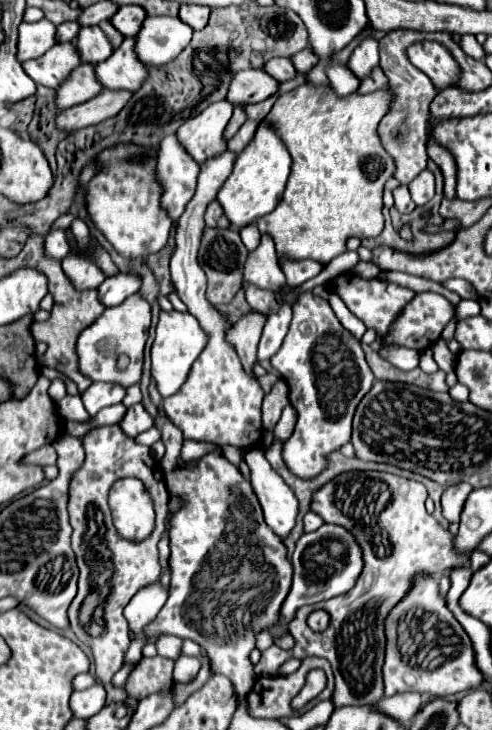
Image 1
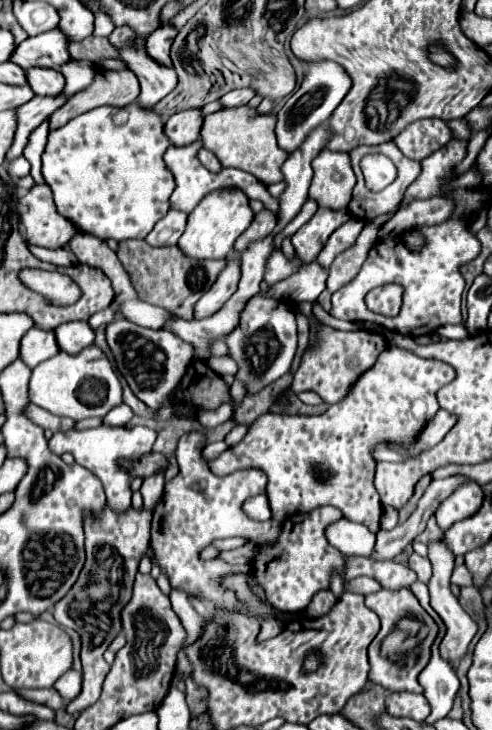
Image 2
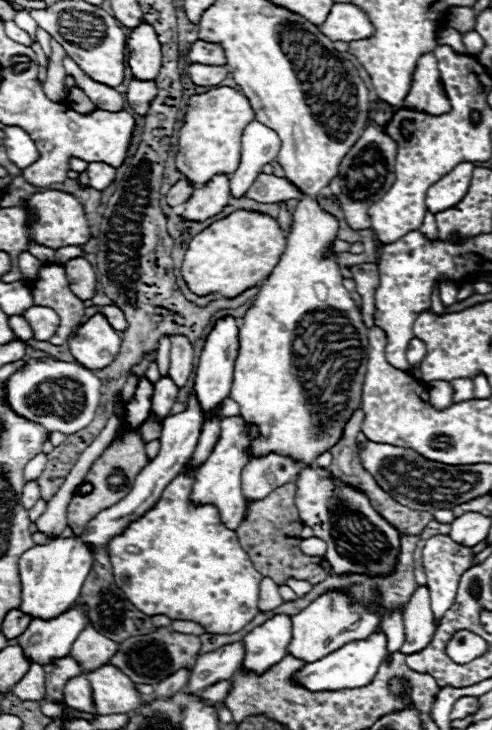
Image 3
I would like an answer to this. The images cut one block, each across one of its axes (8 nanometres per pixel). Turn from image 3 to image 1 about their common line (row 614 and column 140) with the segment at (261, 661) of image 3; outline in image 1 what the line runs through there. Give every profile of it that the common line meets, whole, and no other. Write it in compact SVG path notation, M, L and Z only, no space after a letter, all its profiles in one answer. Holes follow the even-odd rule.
M118 272L114 276L110 276L100 288L98 288L98 296L102 300L104 306L118 306L122 304L128 296L136 294L138 288L142 284L142 278L138 274L130 274L130 272Z

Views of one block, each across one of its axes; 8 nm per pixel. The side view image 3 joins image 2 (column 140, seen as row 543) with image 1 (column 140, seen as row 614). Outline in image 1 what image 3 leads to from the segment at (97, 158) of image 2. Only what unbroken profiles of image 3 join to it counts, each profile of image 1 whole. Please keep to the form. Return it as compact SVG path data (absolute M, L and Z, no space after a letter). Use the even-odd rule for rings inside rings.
M124 144L106 148L102 156L98 156L100 162L106 164L106 168L94 176L88 184L86 192L86 202L88 202L88 212L98 230L108 238L108 242L116 248L118 254L126 258L136 258L136 256L148 256L158 250L162 250L168 242L168 234L172 228L172 220L162 212L160 206L160 194L162 188L154 180L154 160L156 160L156 150L154 148L126 148ZM150 154L150 160L146 164L132 164L128 162L130 156L142 156Z

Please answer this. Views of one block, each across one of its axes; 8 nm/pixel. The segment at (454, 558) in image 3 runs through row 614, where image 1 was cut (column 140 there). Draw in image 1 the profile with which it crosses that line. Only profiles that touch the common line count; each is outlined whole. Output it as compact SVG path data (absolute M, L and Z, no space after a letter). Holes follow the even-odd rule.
M154 426L154 428L150 428L150 430L146 430L146 432L142 432L142 434L138 434L138 438L136 438L140 444L146 444L146 446L152 446L154 442L158 442L160 440L160 430Z

